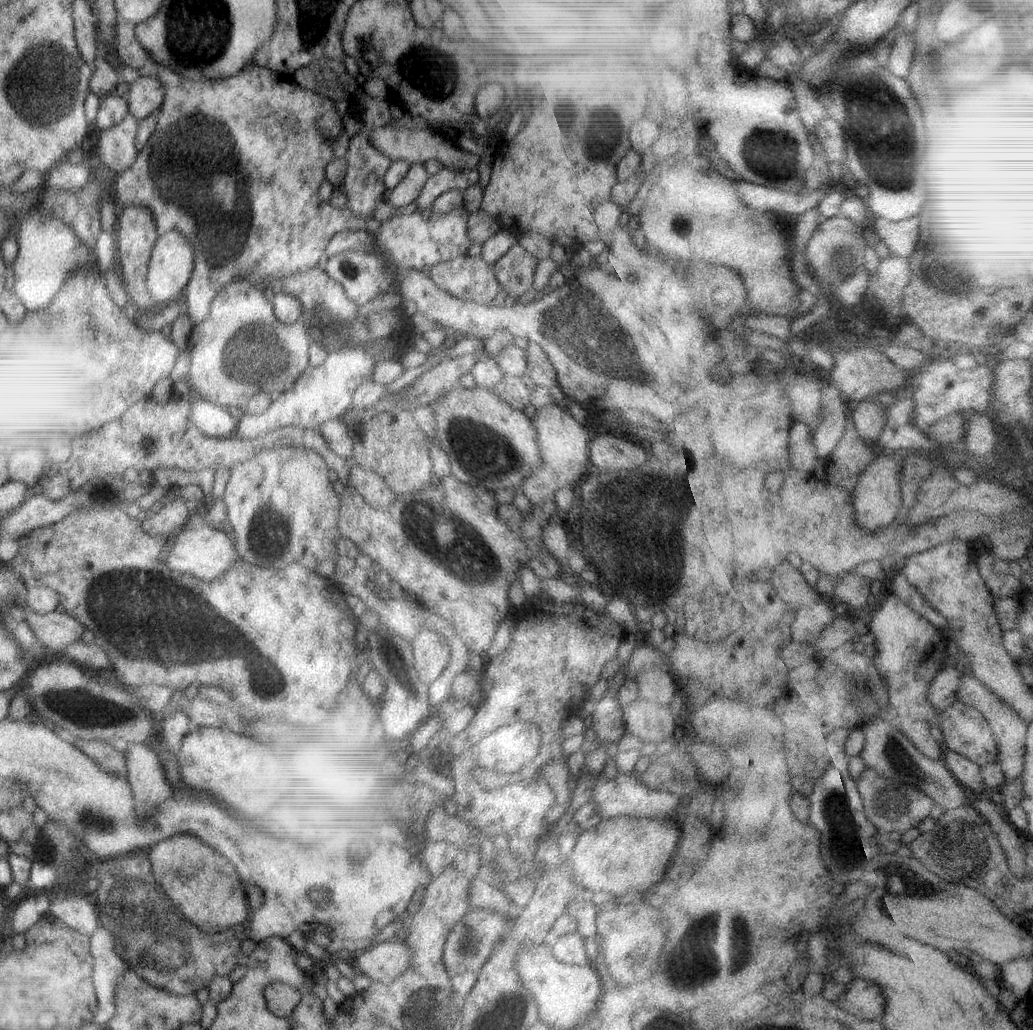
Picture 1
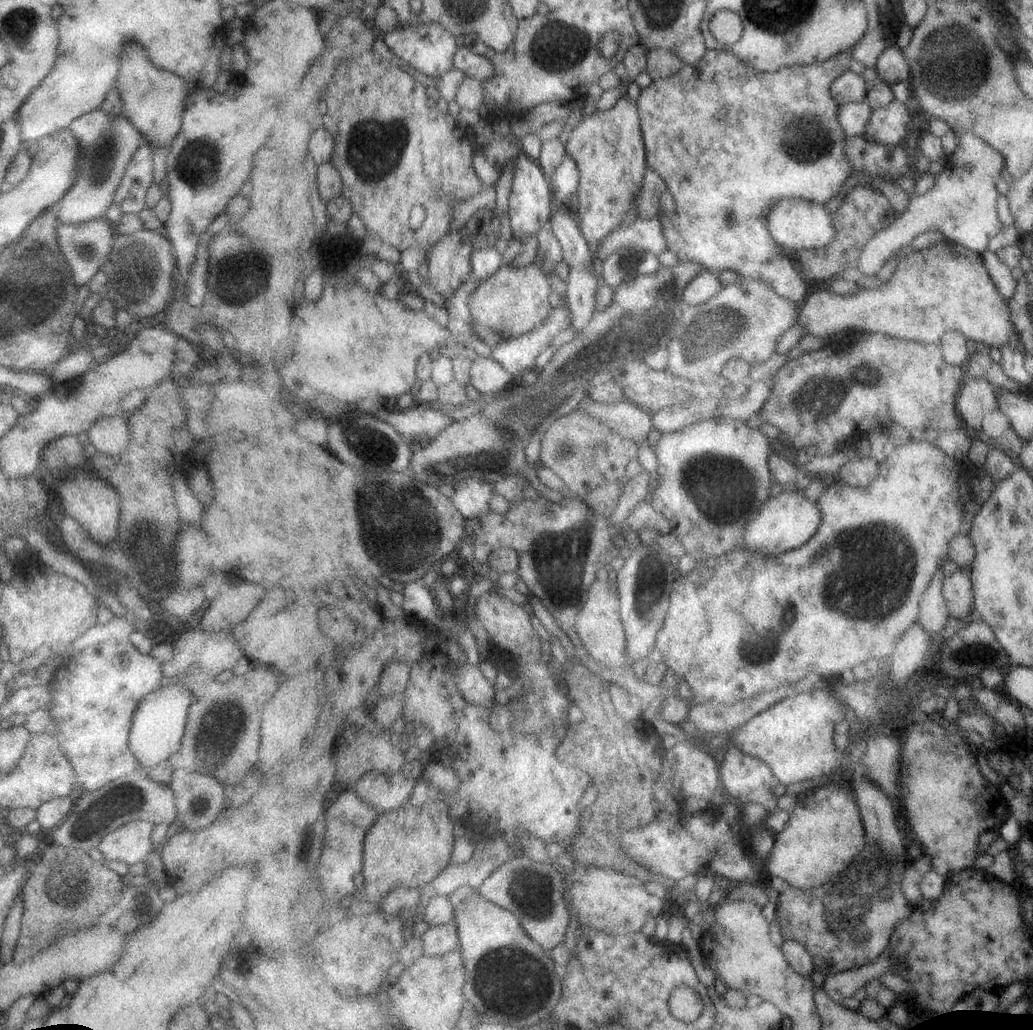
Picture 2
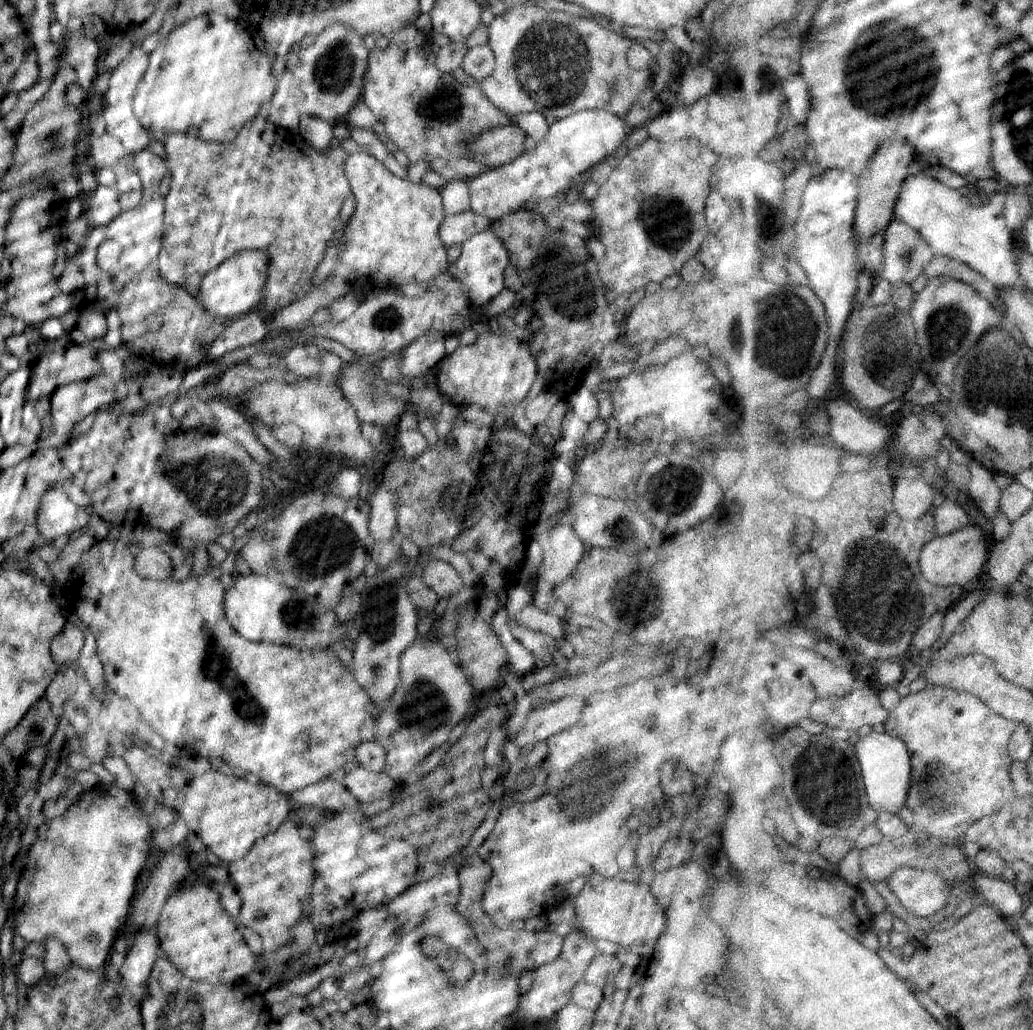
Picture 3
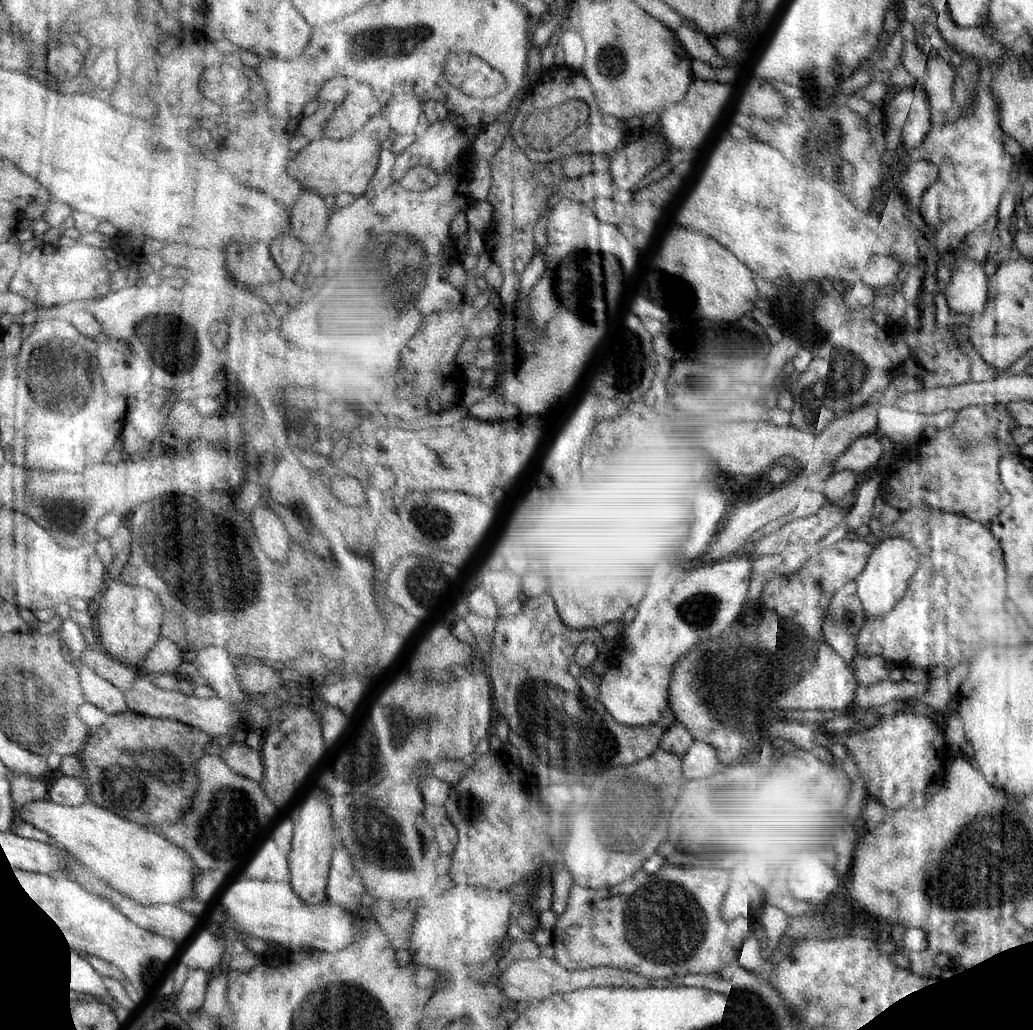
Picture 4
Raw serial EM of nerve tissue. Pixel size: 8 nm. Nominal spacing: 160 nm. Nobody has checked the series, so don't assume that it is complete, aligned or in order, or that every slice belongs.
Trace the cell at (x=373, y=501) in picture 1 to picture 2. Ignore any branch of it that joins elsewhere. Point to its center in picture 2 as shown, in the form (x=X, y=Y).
(x=602, y=500)

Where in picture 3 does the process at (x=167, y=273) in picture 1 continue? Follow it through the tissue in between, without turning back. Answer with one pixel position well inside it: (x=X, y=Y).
(x=233, y=289)

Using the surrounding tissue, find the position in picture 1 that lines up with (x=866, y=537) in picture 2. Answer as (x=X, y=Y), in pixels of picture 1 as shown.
(x=147, y=583)

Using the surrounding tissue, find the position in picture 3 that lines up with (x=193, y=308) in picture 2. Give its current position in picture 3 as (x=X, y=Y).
(x=831, y=379)

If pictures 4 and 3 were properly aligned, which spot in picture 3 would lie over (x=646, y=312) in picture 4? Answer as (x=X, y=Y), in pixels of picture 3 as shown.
(x=352, y=612)

